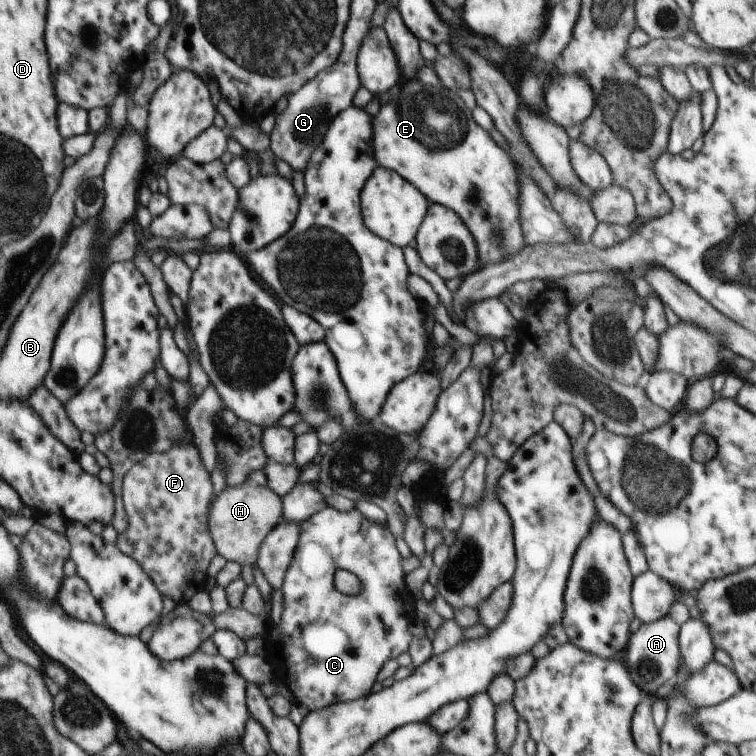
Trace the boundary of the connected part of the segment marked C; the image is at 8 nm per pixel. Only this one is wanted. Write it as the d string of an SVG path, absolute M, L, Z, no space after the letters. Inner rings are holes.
M327 506L305 521L302 521L299 524L299 528L301 530L299 541L291 563L285 572L283 585L281 586L284 612L282 614L282 622L278 624L278 628L282 634L283 645L280 650L273 651L274 656L279 656L283 660L282 664L286 669L286 674L288 674L288 682L290 682L289 690L293 694L295 703L306 706L306 708L312 712L330 706L330 704L336 704L336 702L355 701L374 692L373 686L376 684L376 676L378 676L378 672L382 670L384 662L386 662L386 660L392 660L392 658L398 658L402 653L408 652L413 635L410 633L410 630L408 630L408 618L406 618L406 614L404 614L406 604L404 604L404 600L400 598L400 592L402 592L402 585L404 585L406 574L401 568L402 558L396 547L395 536L386 528L386 525L383 527L371 523L364 518L364 515L357 508L349 510L348 512L340 512L338 509ZM336 572L356 574L363 586L360 594L358 594L358 596L348 596L339 592L336 587L334 587L334 574Z

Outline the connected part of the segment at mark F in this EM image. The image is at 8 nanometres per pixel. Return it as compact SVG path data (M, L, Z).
M178 444L162 454L148 454L144 461L136 464L123 479L123 504L128 528L118 533L117 548L135 562L152 578L154 586L176 605L188 603L199 591L211 589L207 569L217 555L209 534L209 508L213 500L211 476L204 466L200 451L193 444Z

